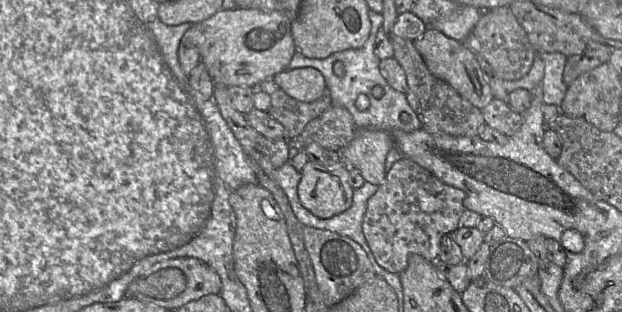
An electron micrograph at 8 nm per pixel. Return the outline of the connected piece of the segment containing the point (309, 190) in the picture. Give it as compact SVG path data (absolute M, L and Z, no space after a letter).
M309 160L300 172L298 198L314 216L327 219L350 208L354 189L349 184L350 167L346 163L323 166Z

